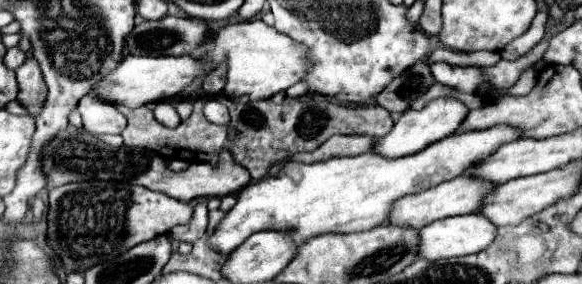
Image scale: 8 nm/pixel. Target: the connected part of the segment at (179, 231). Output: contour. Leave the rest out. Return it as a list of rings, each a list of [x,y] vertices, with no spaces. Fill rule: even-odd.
[[[200,202],[194,206],[194,214],[190,222],[182,226],[174,226],[170,230],[170,236],[176,240],[184,240],[184,242],[196,242],[198,238],[206,234],[206,226],[208,226],[208,208],[204,202]]]

